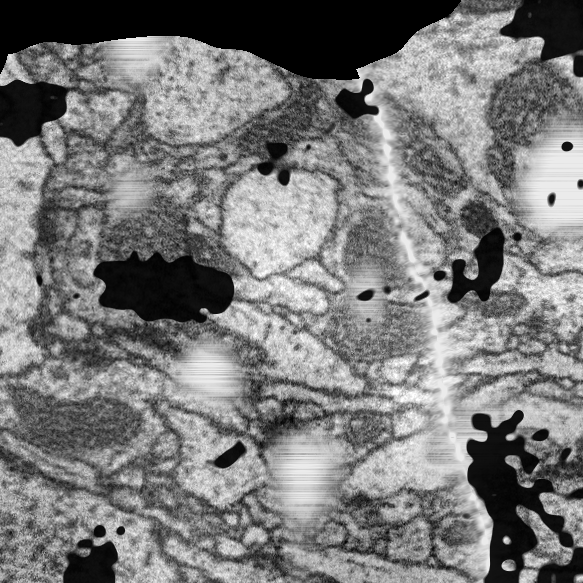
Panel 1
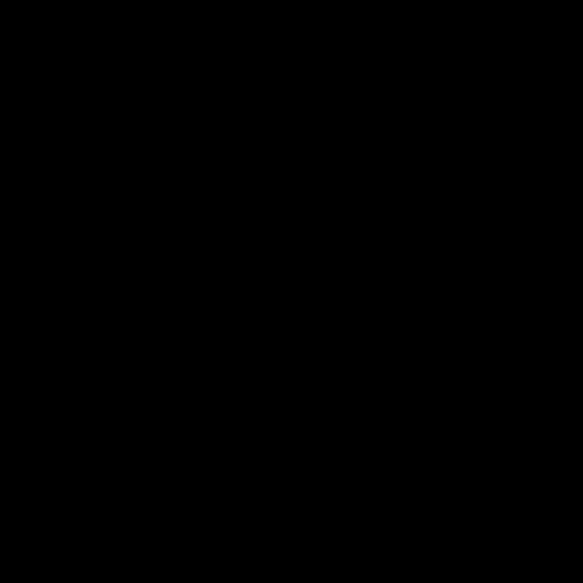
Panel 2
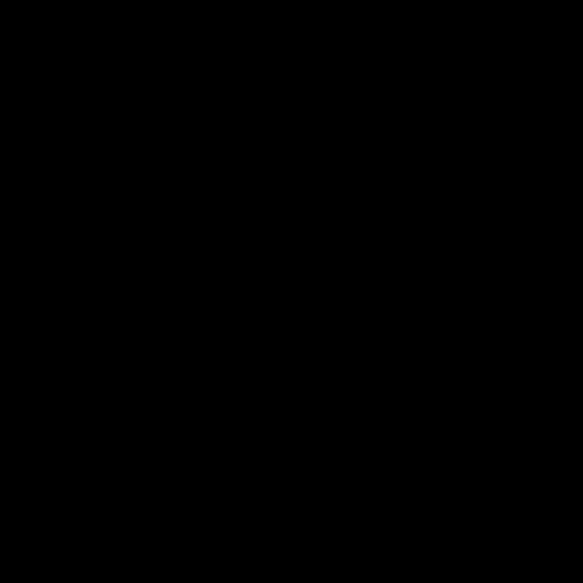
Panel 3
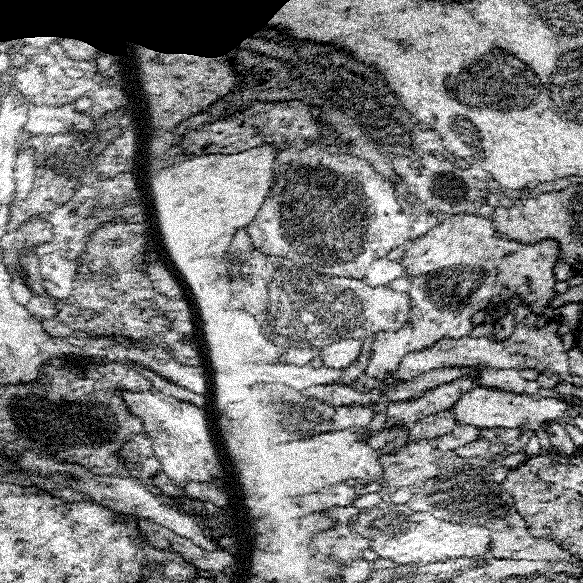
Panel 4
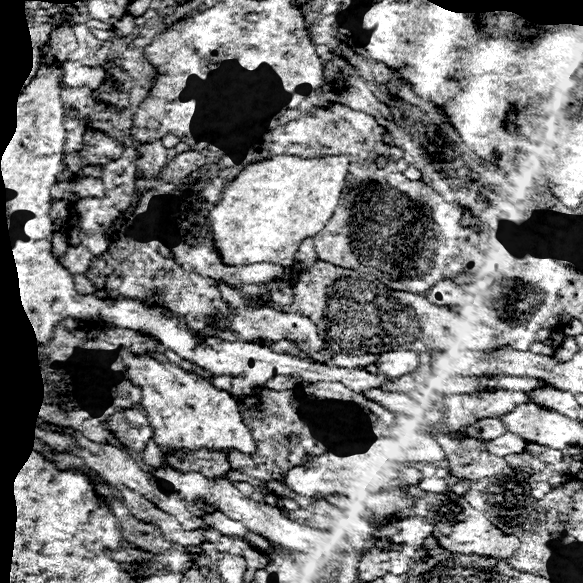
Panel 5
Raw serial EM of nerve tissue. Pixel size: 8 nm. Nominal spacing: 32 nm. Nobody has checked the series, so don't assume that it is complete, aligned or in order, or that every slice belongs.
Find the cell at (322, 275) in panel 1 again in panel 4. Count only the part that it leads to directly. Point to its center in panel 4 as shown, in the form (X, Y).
(241, 248)

